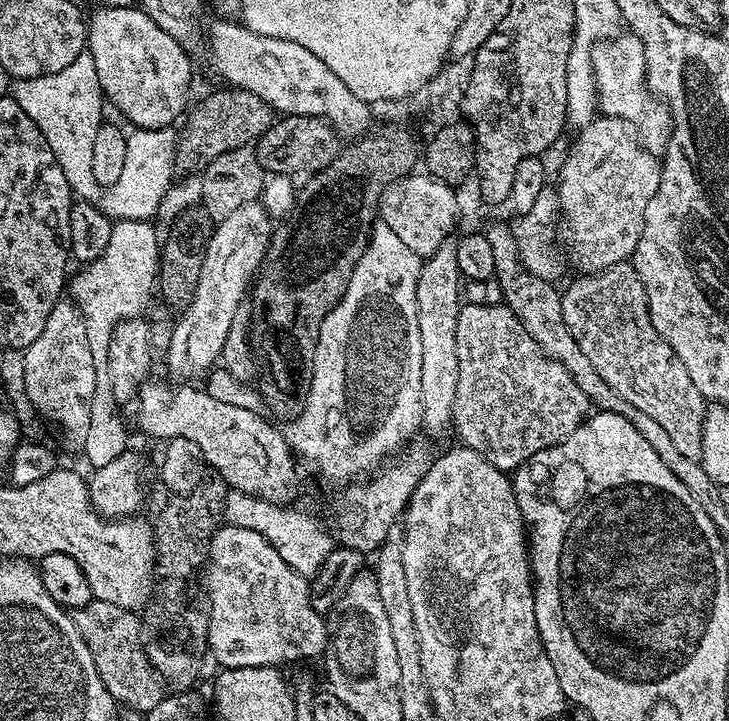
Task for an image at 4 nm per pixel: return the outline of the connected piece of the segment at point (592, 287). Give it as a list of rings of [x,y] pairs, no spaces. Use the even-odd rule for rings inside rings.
[[[630,262],[615,264],[601,272],[591,274],[580,274],[575,277],[577,280],[567,289],[561,291],[560,301],[562,302],[562,318],[566,318],[566,326],[570,326],[570,334],[574,334],[574,342],[578,342],[582,354],[590,358],[594,370],[615,390],[616,395],[642,410],[666,430],[666,435],[674,441],[674,447],[686,458],[699,460],[702,454],[702,422],[706,411],[706,401],[703,394],[694,386],[690,378],[690,370],[678,358],[672,347],[664,341],[654,328],[652,315],[648,309],[648,295],[642,286],[642,278],[634,270]]]

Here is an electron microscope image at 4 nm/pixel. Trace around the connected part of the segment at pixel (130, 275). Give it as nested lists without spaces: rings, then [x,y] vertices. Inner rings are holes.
[[[117,220],[110,230],[110,243],[106,250],[91,264],[81,267],[76,277],[70,280],[70,296],[78,306],[86,322],[86,338],[90,341],[90,354],[94,354],[96,367],[96,389],[90,414],[90,430],[86,433],[83,459],[89,460],[92,468],[106,466],[118,454],[129,451],[128,432],[120,421],[116,410],[118,401],[110,386],[108,355],[110,354],[110,334],[118,322],[135,316],[143,317],[148,308],[148,299],[154,296],[158,284],[161,237],[156,237],[155,223],[146,220]]]

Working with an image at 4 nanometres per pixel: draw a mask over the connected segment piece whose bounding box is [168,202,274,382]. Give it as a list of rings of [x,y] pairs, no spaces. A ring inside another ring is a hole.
[[[260,202],[238,206],[230,218],[215,225],[206,250],[206,262],[202,262],[202,274],[198,274],[194,302],[179,313],[180,321],[168,336],[168,372],[180,379],[177,381],[192,382],[223,357],[226,334],[230,334],[234,318],[241,315],[240,303],[243,300],[245,303],[246,293],[264,263],[273,231],[273,217]]]

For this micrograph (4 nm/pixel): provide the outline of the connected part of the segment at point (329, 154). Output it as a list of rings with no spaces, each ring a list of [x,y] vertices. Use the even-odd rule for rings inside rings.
[[[281,115],[256,139],[254,151],[265,173],[295,177],[296,172],[311,174],[330,166],[342,151],[342,140],[332,125],[317,116]]]

